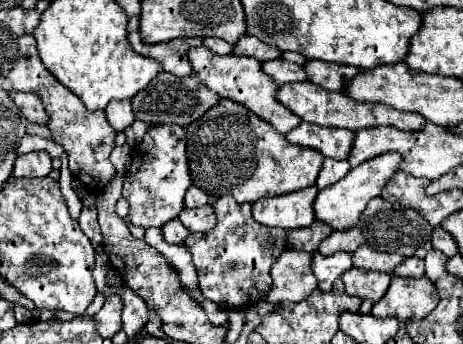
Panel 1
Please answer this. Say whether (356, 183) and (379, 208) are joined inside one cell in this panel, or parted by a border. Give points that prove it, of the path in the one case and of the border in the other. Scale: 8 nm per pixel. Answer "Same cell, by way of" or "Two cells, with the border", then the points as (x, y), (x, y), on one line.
Two cells, with the border (334, 230), (344, 231), (354, 227), (361, 218), (361, 213), (365, 210), (367, 203), (371, 199), (383, 195)

